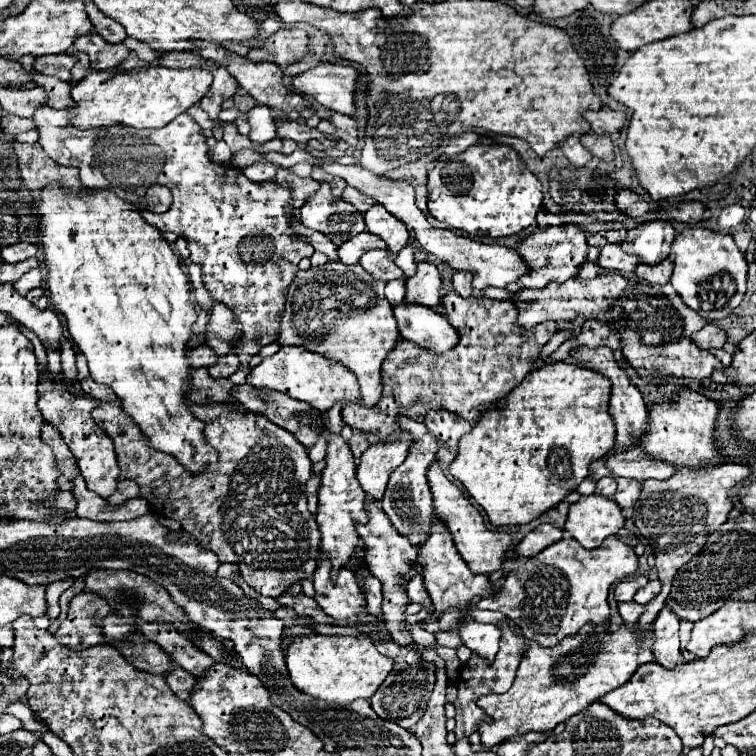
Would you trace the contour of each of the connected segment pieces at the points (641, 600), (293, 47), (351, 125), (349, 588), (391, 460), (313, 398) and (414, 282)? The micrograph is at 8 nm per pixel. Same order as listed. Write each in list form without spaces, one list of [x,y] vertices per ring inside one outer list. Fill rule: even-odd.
[[[650,580],[644,588],[640,588],[640,590],[636,592],[634,602],[638,602],[638,604],[648,604],[658,592],[660,592],[660,580]]]
[[[282,28],[274,32],[270,38],[260,40],[258,48],[248,52],[248,60],[256,62],[274,62],[278,66],[292,64],[306,54],[308,36],[298,28]]]
[[[338,112],[330,114],[330,124],[334,126],[334,136],[356,146],[358,144],[358,132],[356,132],[356,120],[350,116],[342,116]]]
[[[326,554],[318,558],[318,566],[314,570],[314,588],[316,588],[316,602],[318,606],[336,620],[348,620],[348,622],[372,622],[378,624],[374,616],[370,616],[366,610],[366,600],[356,584],[354,572],[350,568],[340,568],[336,580],[332,580],[330,572],[330,560]]]
[[[402,432],[400,438],[394,442],[376,442],[366,448],[356,468],[356,478],[360,486],[366,490],[366,494],[370,494],[376,500],[382,498],[388,476],[406,460],[410,446],[410,432]]]
[[[280,346],[280,350],[274,356],[264,358],[256,368],[250,370],[246,382],[256,388],[280,390],[290,398],[308,402],[318,412],[326,412],[336,400],[342,400],[342,402],[360,400],[356,376],[350,374],[346,366],[342,366],[340,362],[332,362],[322,354],[310,352],[304,346]]]
[[[418,264],[418,272],[406,278],[406,302],[424,304],[426,298],[436,298],[440,292],[440,272],[434,264]]]

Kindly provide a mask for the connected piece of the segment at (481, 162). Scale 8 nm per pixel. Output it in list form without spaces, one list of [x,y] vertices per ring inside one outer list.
[[[502,144],[470,146],[454,158],[438,160],[428,174],[430,214],[448,228],[464,230],[470,236],[484,232],[490,238],[506,238],[522,232],[536,222],[542,198],[540,180],[526,168],[514,148]]]

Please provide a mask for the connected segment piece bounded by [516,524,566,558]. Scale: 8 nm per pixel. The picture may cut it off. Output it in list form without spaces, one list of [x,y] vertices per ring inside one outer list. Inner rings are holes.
[[[540,524],[538,528],[534,528],[518,546],[516,546],[516,554],[518,556],[536,556],[540,550],[544,550],[544,546],[550,546],[552,542],[558,542],[566,532],[552,526],[552,524]]]

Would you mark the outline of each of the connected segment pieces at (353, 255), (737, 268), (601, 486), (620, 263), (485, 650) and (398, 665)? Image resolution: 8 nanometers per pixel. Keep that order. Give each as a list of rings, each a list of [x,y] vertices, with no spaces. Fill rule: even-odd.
[[[360,232],[340,244],[338,256],[340,256],[340,262],[344,262],[344,264],[356,264],[360,260],[360,256],[372,248],[386,249],[387,245],[384,240],[380,240],[378,236],[370,234],[370,232]]]
[[[684,228],[672,242],[672,258],[674,272],[670,284],[704,320],[726,318],[742,302],[748,262],[730,234],[712,232],[708,228]]]
[[[612,476],[608,478],[600,478],[596,482],[596,494],[602,494],[602,496],[614,496],[616,492],[616,480]]]
[[[604,244],[600,248],[600,256],[598,256],[598,264],[602,268],[610,268],[610,270],[622,270],[622,272],[634,272],[636,264],[640,260],[632,254],[626,254],[620,244]]]
[[[468,618],[458,628],[458,634],[470,650],[484,656],[488,662],[492,662],[492,658],[498,652],[498,640],[500,640],[500,630],[494,624],[480,624]]]
[[[372,638],[372,642],[374,642],[378,652],[382,652],[394,660],[394,670],[392,670],[392,674],[388,674],[388,678],[380,686],[380,690],[370,698],[370,704],[380,718],[392,720],[392,722],[400,724],[402,728],[412,730],[416,726],[418,718],[422,718],[424,708],[430,702],[430,694],[432,694],[434,684],[436,684],[436,666],[422,658],[422,648],[400,646],[394,640],[380,642],[380,640]]]

